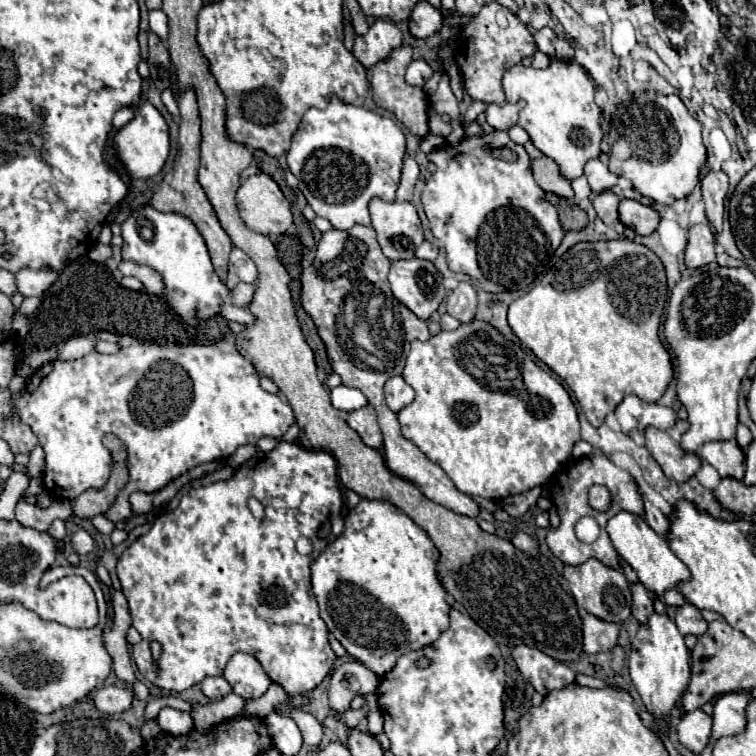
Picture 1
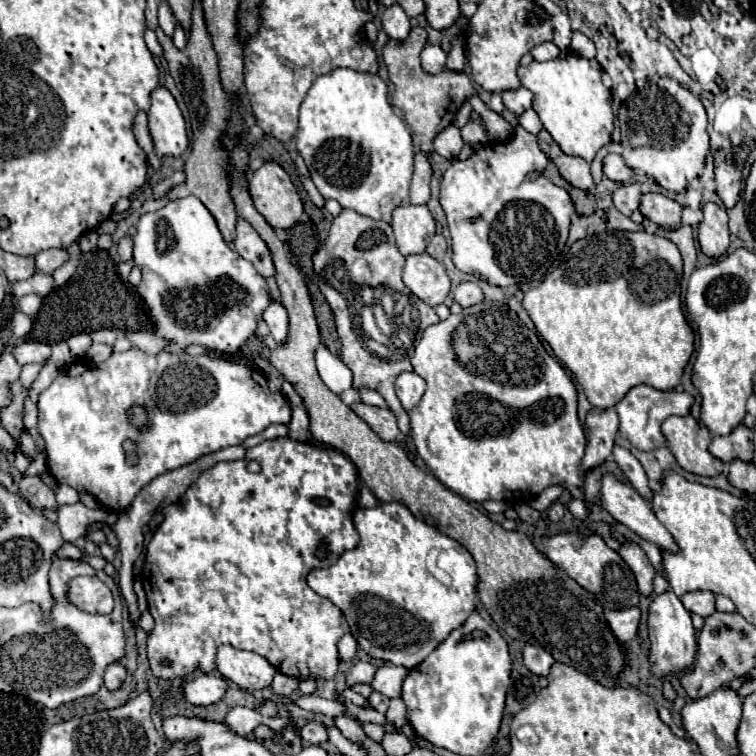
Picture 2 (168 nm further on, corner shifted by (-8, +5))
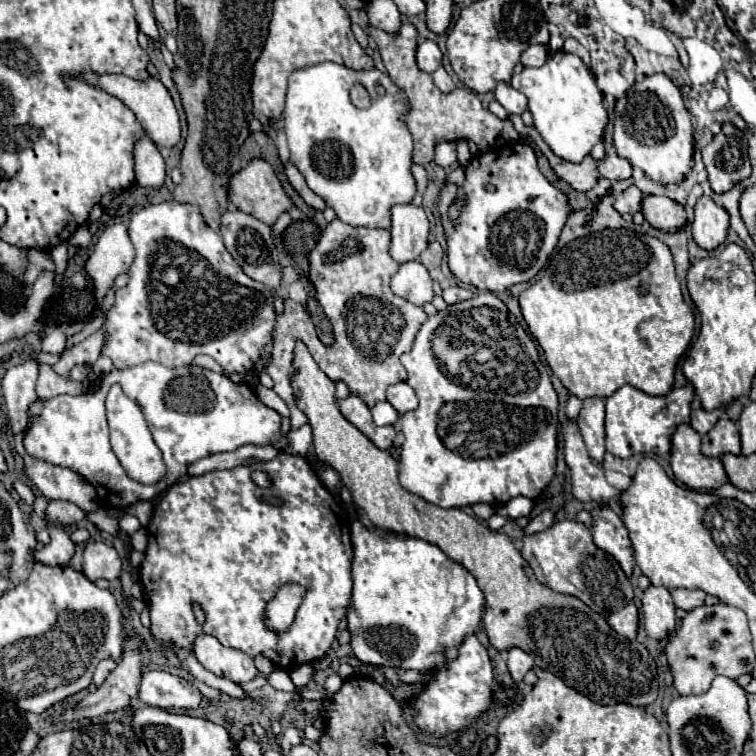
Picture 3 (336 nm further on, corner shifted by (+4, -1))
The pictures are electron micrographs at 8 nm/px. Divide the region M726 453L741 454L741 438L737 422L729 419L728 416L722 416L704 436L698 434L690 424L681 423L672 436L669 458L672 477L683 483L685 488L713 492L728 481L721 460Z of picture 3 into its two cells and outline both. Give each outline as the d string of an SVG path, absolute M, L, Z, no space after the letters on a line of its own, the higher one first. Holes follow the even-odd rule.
M722 416L716 424L701 436L702 453L708 457L722 458L726 453L741 454L741 438L737 422Z
M690 424L676 427L669 461L672 477L685 488L713 492L728 481L721 458L702 453L701 435Z

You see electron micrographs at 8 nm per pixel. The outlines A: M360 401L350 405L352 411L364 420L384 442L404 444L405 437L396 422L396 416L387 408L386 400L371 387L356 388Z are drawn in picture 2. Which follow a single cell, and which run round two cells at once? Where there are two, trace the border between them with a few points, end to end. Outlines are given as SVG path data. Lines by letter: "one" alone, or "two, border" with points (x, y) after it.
A: two, border (360, 402), (373, 405), (386, 408)

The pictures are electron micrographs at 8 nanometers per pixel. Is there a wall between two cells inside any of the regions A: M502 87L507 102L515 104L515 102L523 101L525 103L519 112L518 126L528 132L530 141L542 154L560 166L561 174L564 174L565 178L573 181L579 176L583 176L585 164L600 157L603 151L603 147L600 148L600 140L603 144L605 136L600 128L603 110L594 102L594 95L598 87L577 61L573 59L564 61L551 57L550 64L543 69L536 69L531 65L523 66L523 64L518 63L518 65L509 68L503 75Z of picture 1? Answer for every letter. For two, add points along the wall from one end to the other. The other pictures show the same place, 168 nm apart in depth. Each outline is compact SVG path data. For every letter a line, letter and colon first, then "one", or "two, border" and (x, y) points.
A: one

